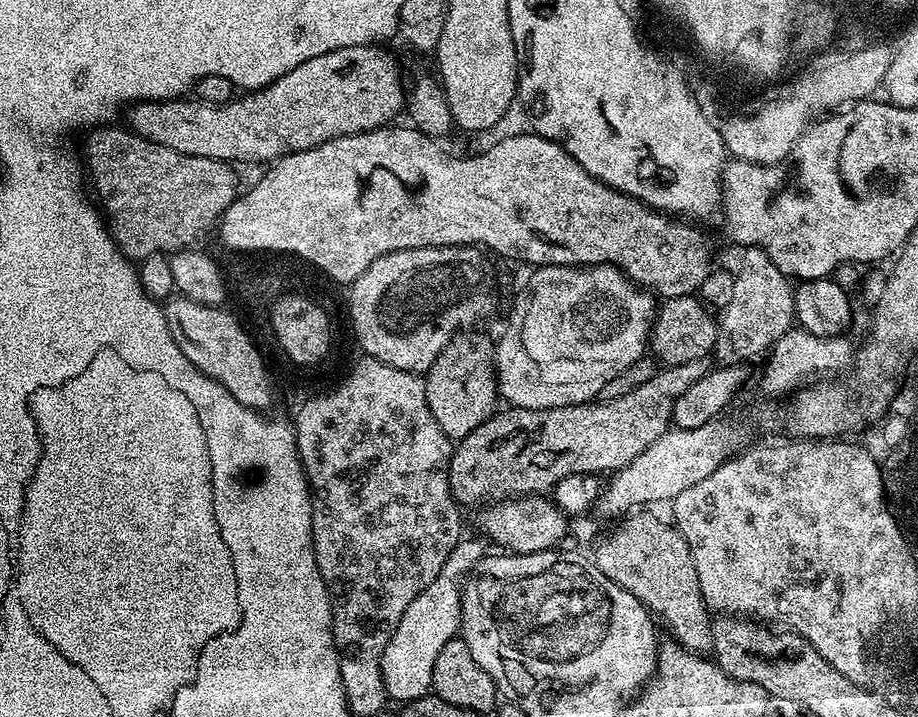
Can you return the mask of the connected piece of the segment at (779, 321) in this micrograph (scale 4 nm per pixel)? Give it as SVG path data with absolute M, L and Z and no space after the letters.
M759 247L743 249L742 256L738 262L738 270L733 271L734 287L733 295L726 307L721 311L717 323L717 336L715 346L713 348L713 357L715 361L722 366L744 364L748 359L756 357L758 354L767 353L773 345L777 343L785 335L791 331L795 323L796 303L795 289L789 277L784 276L773 262L770 256L762 251Z

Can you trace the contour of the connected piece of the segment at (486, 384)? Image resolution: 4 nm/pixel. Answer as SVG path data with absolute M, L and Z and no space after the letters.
M461 330L452 337L452 341L444 347L434 358L434 362L428 367L424 376L426 386L426 402L430 406L430 414L434 414L434 422L442 426L442 434L446 434L448 439L459 442L470 434L482 422L486 422L492 417L493 412L498 408L498 393L496 390L496 350L493 337L483 336L480 330Z

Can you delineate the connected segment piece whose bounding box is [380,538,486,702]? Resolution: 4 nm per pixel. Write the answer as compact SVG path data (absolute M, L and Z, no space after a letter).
M464 538L454 546L438 578L434 578L434 582L430 582L430 586L426 586L426 590L422 590L422 594L418 594L418 598L414 598L410 606L406 606L402 622L398 622L390 642L386 642L386 650L380 659L380 670L384 689L393 701L417 700L432 692L434 662L438 659L438 653L442 646L446 646L446 642L457 639L462 628L462 585L468 573L486 555L485 541L480 540Z

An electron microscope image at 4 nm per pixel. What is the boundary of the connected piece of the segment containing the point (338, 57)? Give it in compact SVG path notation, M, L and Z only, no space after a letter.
M363 44L327 52L310 62L302 62L302 66L290 70L287 76L278 78L264 89L249 91L241 95L244 96L241 100L240 97L233 98L225 104L207 104L195 98L146 100L131 109L133 112L127 123L137 136L152 140L158 146L176 148L178 154L217 158L241 156L244 160L268 161L289 156L302 148L313 148L322 140L333 140L350 132L371 132L377 126L393 123L392 116L401 114L406 95L405 85L400 85L399 66L392 61L390 53L380 48L383 47Z

